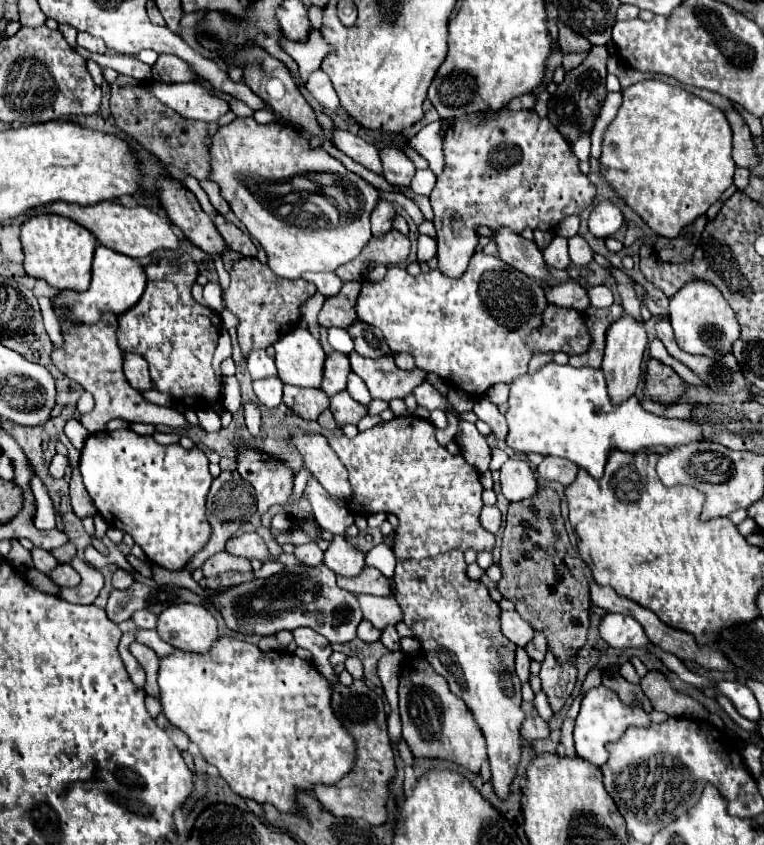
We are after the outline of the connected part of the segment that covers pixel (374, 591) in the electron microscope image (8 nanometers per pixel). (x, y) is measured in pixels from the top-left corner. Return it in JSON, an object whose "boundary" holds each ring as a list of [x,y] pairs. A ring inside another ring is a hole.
{"boundary":[[[365,567],[361,575],[355,579],[343,579],[337,577],[339,587],[355,593],[355,595],[377,595],[377,597],[389,597],[395,593],[395,581],[385,577],[381,571],[375,567]]]}

